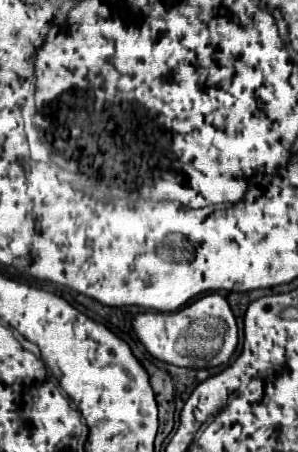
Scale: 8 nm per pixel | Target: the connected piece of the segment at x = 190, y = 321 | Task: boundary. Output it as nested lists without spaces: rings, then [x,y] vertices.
[[[219,293],[203,295],[187,303],[181,311],[173,311],[173,313],[155,313],[155,311],[137,313],[131,319],[131,325],[139,341],[155,359],[187,369],[219,367],[231,359],[239,343],[235,313],[229,301]]]

